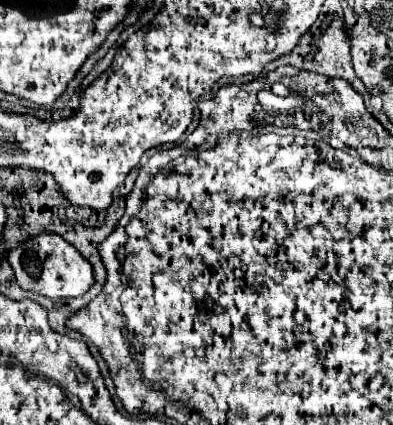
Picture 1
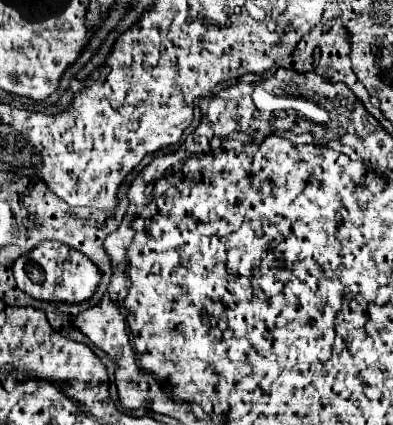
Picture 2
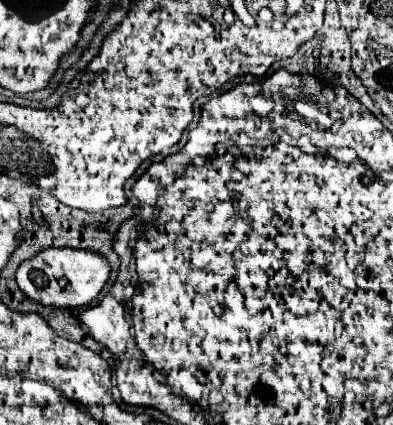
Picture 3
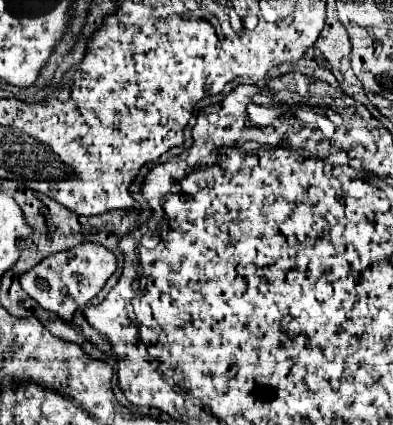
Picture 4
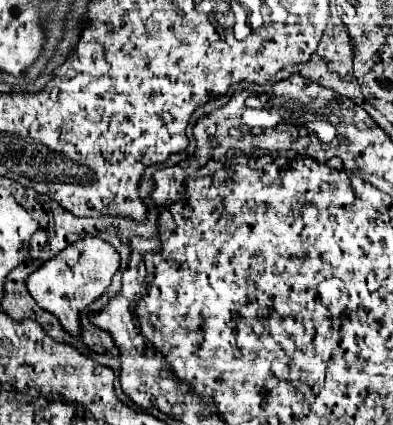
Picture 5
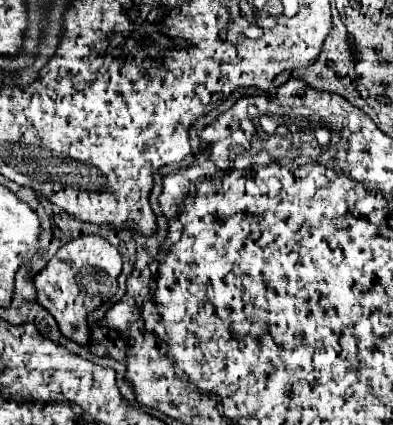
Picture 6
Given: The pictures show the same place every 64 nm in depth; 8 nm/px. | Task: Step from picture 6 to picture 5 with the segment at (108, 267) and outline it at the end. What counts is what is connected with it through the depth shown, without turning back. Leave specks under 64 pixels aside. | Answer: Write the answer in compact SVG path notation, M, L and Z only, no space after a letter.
M84 238L76 244L70 244L58 256L40 266L34 274L30 274L26 286L38 306L52 312L60 320L66 334L82 338L82 310L86 310L96 298L100 298L108 290L108 286L112 284L112 276L118 272L118 268L120 256L108 242L100 238Z

